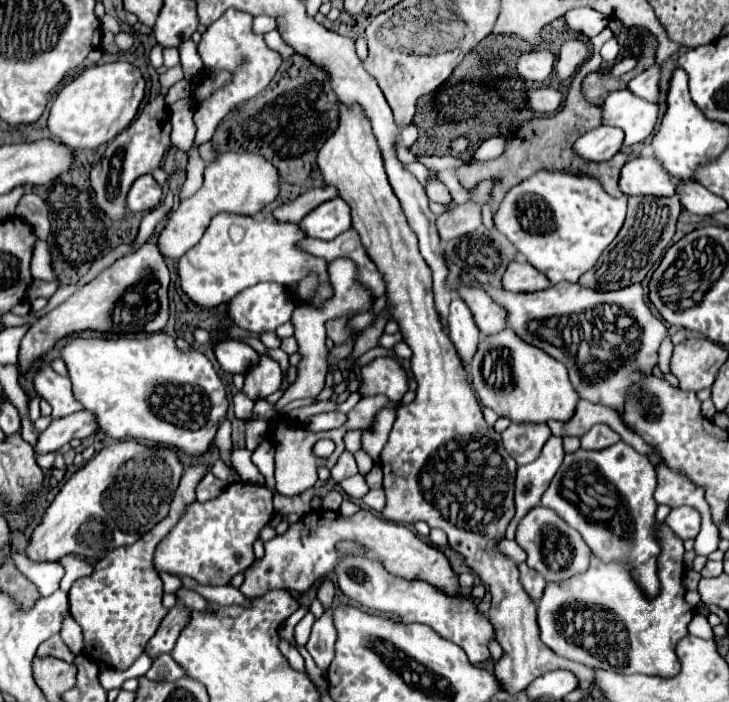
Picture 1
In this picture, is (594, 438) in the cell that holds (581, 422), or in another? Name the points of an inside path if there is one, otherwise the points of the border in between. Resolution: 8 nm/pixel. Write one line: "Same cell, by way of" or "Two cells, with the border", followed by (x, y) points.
Two cells, with the border (581, 439), (592, 426), (604, 423), (621, 436), (621, 441)

